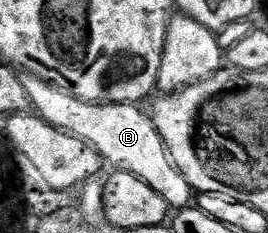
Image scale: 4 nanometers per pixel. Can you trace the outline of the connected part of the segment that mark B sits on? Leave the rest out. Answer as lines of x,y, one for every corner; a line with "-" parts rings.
41,78
30,80
33,81
28,81
27,84
29,102
36,115
43,117
48,124
86,140
101,155
106,165
114,164
112,166
114,169
124,170
143,178
143,182
147,182
157,194
163,194
170,209
180,210
194,203
193,187
187,182
187,178
183,178
183,174
169,157
167,146
157,133
152,119
146,113
144,116
138,105
110,102
96,104
90,100
80,100
76,92
66,90
56,83
46,82

